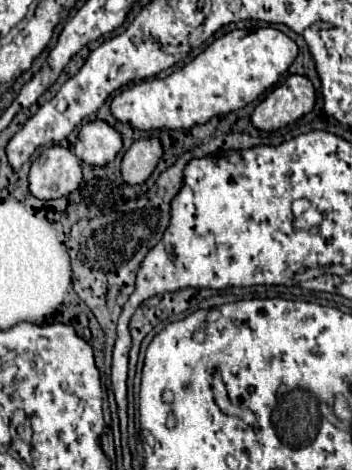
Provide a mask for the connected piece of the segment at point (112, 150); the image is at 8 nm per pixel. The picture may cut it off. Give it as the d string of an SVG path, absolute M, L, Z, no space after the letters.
M95 119L79 129L79 137L73 151L83 163L105 165L115 159L121 147L123 147L121 133L107 121Z

